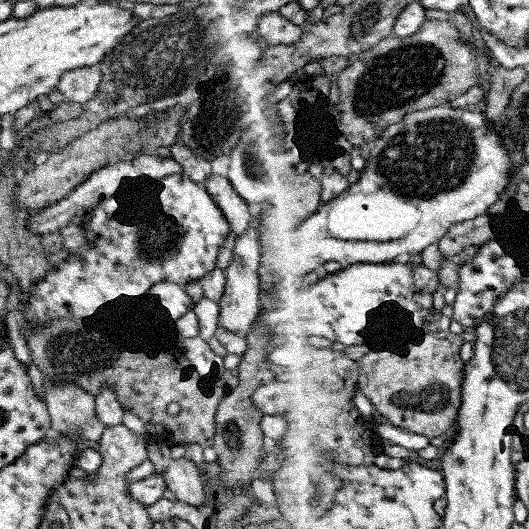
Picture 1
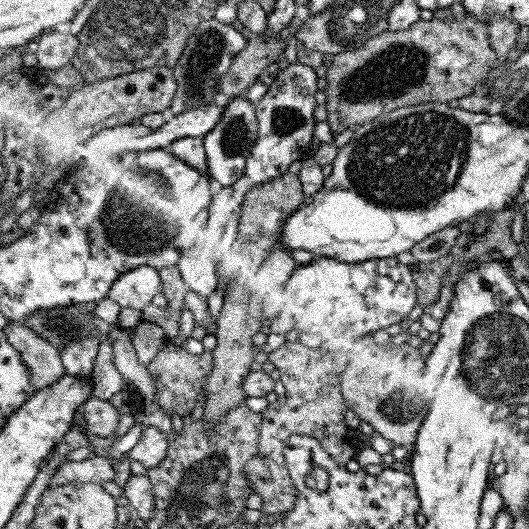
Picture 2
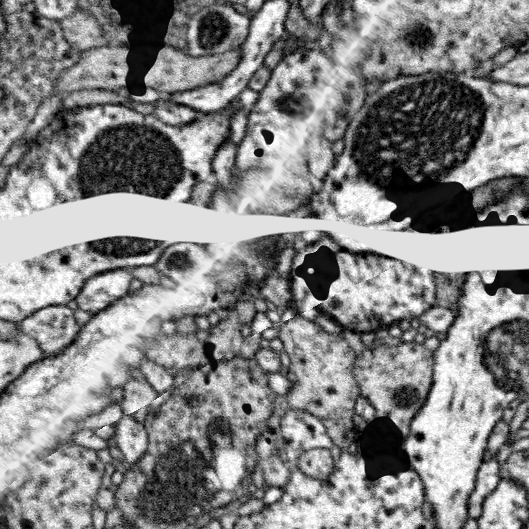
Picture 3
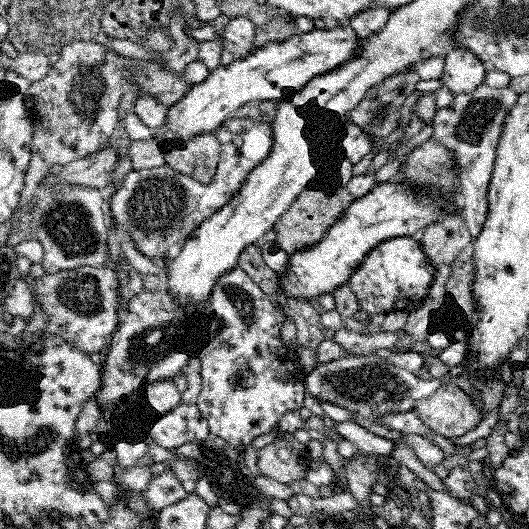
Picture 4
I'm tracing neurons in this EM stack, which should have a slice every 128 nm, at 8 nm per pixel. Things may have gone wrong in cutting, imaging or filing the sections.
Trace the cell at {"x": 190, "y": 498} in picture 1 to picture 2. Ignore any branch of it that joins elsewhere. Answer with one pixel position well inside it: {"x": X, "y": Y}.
{"x": 152, "y": 450}

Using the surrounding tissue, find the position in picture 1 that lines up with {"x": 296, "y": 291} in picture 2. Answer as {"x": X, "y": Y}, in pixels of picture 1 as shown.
{"x": 323, "y": 292}

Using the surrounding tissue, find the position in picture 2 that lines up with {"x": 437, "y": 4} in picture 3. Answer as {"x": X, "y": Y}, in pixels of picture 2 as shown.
{"x": 421, "y": 33}

